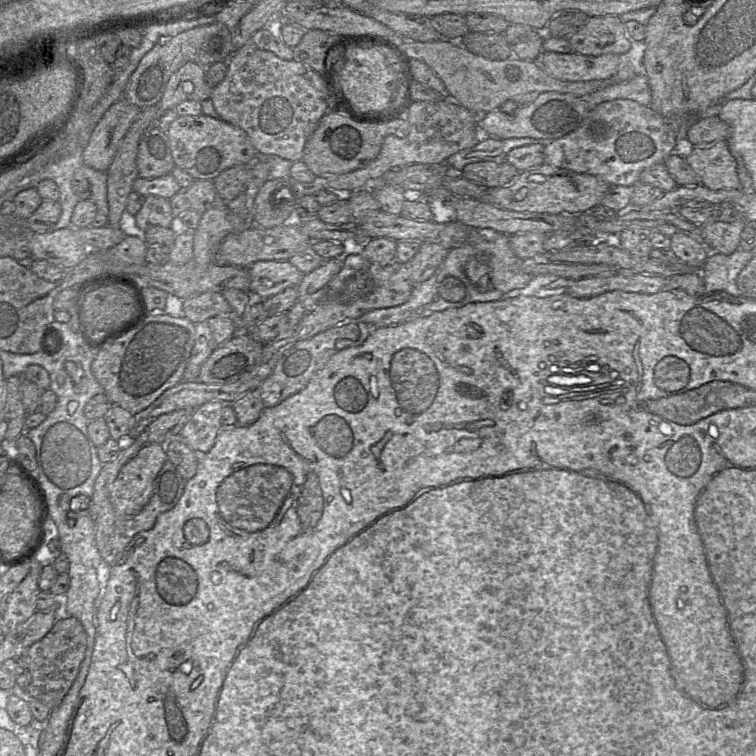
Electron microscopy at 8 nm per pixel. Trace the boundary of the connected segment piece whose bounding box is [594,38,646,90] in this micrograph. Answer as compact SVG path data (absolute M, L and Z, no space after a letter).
M630 38L631 48L625 54L619 55L619 69L615 75L606 80L594 81L594 90L600 90L630 80L639 75L646 75L643 64L644 44Z

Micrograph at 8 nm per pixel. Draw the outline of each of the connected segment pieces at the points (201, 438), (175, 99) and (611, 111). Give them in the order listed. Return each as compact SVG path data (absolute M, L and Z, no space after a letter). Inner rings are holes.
M211 401L194 410L184 425L180 439L197 454L206 454L214 444L221 430L221 416L225 403Z
M196 62L185 63L170 76L158 103L159 115L186 100L202 102L211 98L212 88L206 81L205 67Z
M616 99L598 104L589 110L584 121L569 134L546 143L545 163L557 168L600 177L611 186L634 186L640 174L664 160L677 149L674 130L660 114L650 106L643 106L628 99Z

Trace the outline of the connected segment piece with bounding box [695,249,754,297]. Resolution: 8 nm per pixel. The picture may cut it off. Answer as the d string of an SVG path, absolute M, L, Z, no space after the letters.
M739 249L729 255L710 253L704 265L700 269L695 270L700 272L703 278L705 292L724 291L736 297L741 296L741 292L736 284L737 276L749 263L753 255L754 252L752 251L743 251Z

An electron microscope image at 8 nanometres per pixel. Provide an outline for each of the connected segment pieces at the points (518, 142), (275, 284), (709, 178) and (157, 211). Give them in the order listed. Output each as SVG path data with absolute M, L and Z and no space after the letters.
M482 136L478 144L451 155L445 163L453 171L462 171L467 164L475 162L503 163L512 149L536 143L538 140L530 137L500 139Z
M288 260L258 261L247 269L250 277L248 291L260 300L276 295L286 288L297 287L305 275Z
M721 140L708 146L694 146L685 159L698 175L701 185L711 190L739 189L746 193L744 185L737 172L735 157L731 154L726 140Z
M147 195L141 209L135 215L135 224L141 231L152 226L174 226L174 216L169 200L163 197Z

